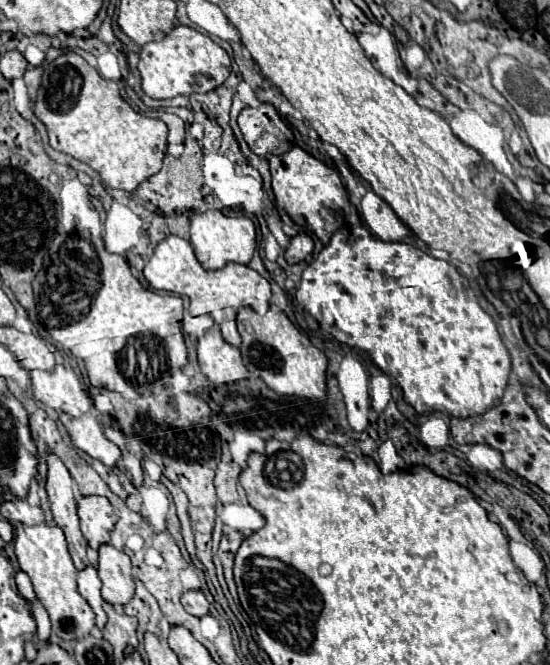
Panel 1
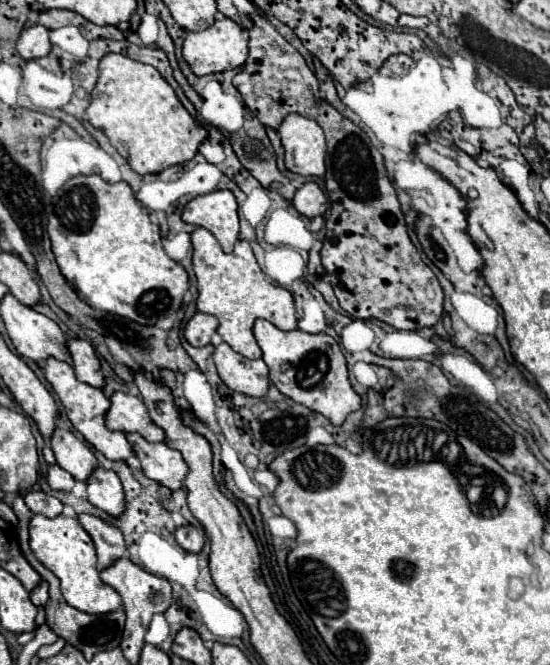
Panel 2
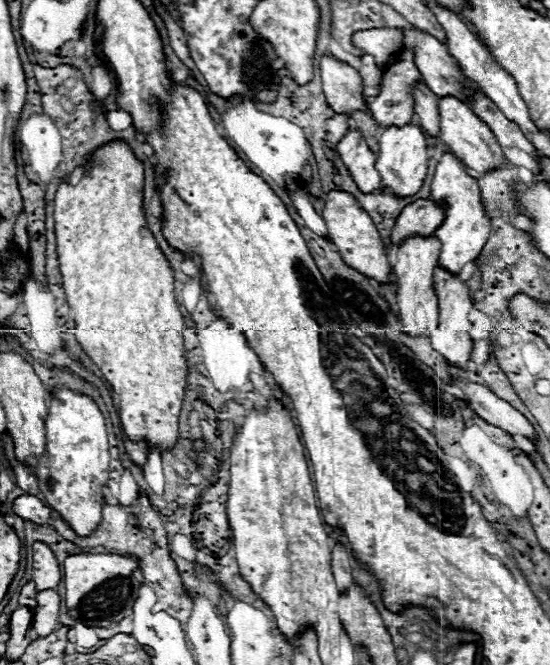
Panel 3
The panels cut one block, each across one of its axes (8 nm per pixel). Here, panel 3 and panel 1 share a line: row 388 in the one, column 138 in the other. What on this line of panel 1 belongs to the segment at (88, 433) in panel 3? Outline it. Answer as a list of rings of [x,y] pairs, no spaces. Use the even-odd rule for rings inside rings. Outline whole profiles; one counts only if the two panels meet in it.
[[[178,24],[166,34],[160,42],[150,42],[142,46],[138,70],[142,76],[142,90],[146,96],[164,100],[174,98],[180,94],[194,94],[194,92],[210,92],[218,88],[230,76],[230,56],[224,48],[210,40],[210,36]]]

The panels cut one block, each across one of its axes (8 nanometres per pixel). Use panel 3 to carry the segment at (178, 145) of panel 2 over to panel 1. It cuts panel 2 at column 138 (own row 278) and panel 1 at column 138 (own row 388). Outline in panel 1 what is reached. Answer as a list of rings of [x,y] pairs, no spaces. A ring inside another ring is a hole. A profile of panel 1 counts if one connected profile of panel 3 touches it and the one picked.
[[[64,52],[46,66],[34,114],[44,122],[50,146],[88,164],[108,188],[132,192],[162,168],[168,136],[166,124],[132,110],[130,104],[122,100],[118,84],[104,80],[76,52]]]

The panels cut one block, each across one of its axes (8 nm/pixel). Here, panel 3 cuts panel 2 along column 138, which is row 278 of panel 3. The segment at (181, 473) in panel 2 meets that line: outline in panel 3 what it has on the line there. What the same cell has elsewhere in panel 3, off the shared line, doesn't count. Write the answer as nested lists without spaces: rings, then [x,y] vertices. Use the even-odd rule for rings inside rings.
[[[438,264],[434,268],[434,290],[438,296],[440,316],[438,316],[438,332],[436,336],[432,336],[432,348],[436,348],[436,352],[440,352],[450,364],[464,366],[472,354],[472,338],[470,338],[472,322],[468,320],[468,314],[474,308],[474,300],[472,300],[470,288],[466,282],[460,280],[458,274],[452,274]]]

